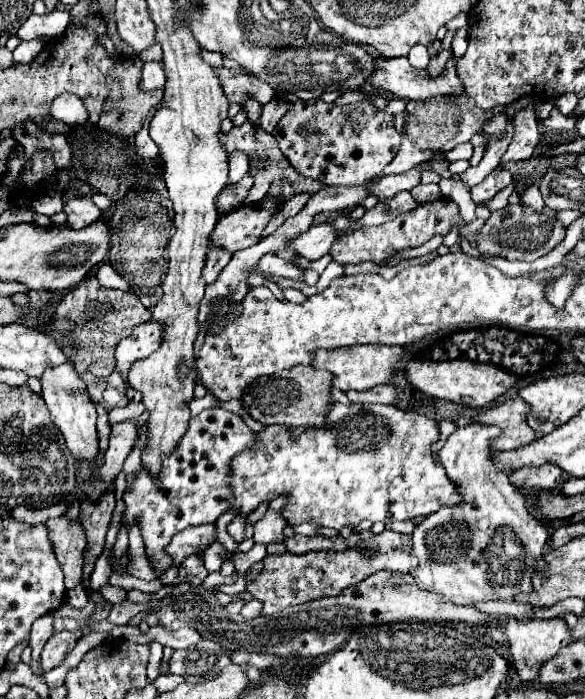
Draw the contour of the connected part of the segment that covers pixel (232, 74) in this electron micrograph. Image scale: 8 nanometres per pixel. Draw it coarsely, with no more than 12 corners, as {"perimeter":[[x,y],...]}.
{"perimeter":[[215,68],[229,102],[267,104],[275,90],[241,70]]}

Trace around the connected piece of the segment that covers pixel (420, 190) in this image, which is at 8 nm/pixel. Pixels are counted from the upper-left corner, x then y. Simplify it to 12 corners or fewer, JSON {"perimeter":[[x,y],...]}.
{"perimeter":[[417,184],[411,190],[419,204],[435,202],[441,194],[439,184]]}

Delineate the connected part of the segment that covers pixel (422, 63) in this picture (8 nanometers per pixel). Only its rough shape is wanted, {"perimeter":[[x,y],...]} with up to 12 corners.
{"perimeter":[[421,44],[409,52],[409,64],[425,70],[431,58],[429,48]]}

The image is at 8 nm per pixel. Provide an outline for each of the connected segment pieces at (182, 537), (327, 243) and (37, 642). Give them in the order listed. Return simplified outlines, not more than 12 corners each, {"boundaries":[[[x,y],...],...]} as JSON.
{"boundaries":[[[217,524],[193,526],[175,534],[167,554],[173,564],[217,540]],[[313,224],[291,242],[291,250],[317,260],[331,250],[337,230]],[[53,616],[33,622],[29,646],[30,668],[38,676],[40,654],[53,636]]]}

